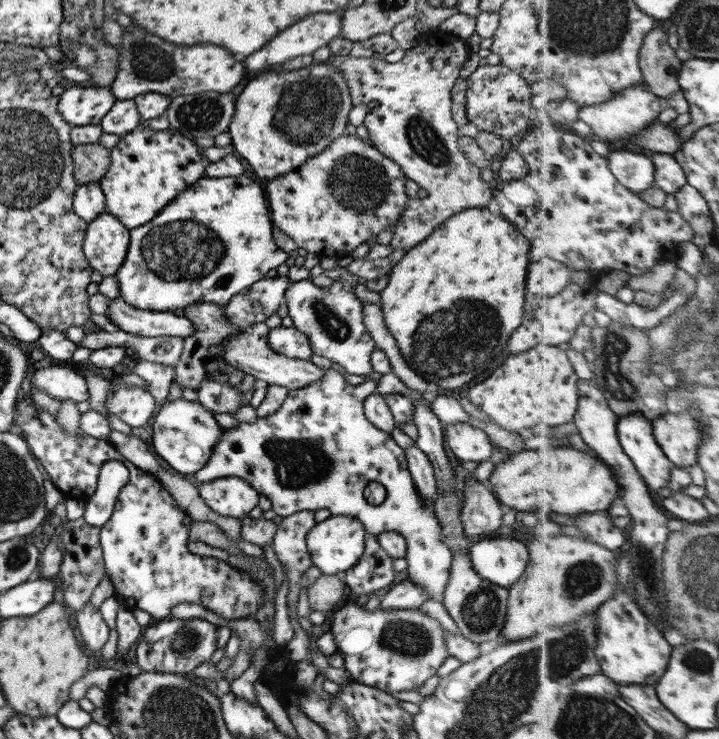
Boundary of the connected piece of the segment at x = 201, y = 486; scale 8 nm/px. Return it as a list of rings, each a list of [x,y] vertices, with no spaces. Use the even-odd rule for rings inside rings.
[[[237,476],[198,482],[197,487],[204,502],[222,516],[241,520],[259,506],[260,495],[253,486]]]

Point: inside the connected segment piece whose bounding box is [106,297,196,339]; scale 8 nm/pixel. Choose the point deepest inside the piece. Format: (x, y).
(147, 323)

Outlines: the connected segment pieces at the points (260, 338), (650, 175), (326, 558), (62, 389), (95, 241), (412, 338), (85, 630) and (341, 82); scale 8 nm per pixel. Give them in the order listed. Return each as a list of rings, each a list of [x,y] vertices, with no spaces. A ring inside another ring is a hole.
[[[259,322],[248,327],[239,335],[228,337],[221,356],[229,366],[255,376],[260,383],[266,386],[278,385],[290,390],[312,386],[314,382],[320,382],[326,370],[318,368],[310,359],[290,358],[271,350],[267,337],[270,329],[266,323]]]
[[[614,151],[609,155],[611,170],[616,177],[636,193],[656,186],[656,163],[640,151]]]
[[[330,515],[326,520],[316,523],[316,526],[307,534],[307,547],[312,562],[324,575],[343,575],[360,560],[365,549],[364,525],[354,517],[344,515]]]
[[[60,363],[34,371],[31,385],[29,394],[42,390],[60,402],[63,400],[73,400],[75,403],[86,402],[90,398],[88,383],[83,375],[76,368],[61,366]]]
[[[100,213],[88,223],[83,241],[84,257],[103,277],[118,272],[128,253],[130,229],[112,213]]]
[[[472,207],[456,212],[447,218],[442,225],[437,226],[427,237],[408,251],[394,266],[389,275],[388,285],[380,292],[380,307],[385,316],[385,325],[394,335],[406,362],[419,375],[430,379],[440,393],[445,391],[459,393],[462,386],[468,386],[470,382],[476,384],[476,382],[488,378],[488,374],[492,374],[492,370],[496,370],[496,366],[500,366],[504,362],[504,358],[508,356],[506,342],[508,342],[510,334],[522,324],[524,316],[524,305],[527,297],[524,296],[524,282],[526,282],[526,274],[532,261],[529,258],[530,244],[528,244],[528,239],[510,221],[483,207]]]
[[[88,603],[77,613],[76,624],[78,624],[78,630],[80,630],[86,646],[94,652],[102,652],[110,630],[102,618],[100,609],[94,608],[91,603]]]
[[[313,62],[305,68],[292,70],[288,72],[266,72],[266,74],[260,74],[256,76],[254,80],[250,80],[248,84],[244,87],[243,91],[235,100],[235,114],[232,118],[232,123],[230,124],[228,133],[232,135],[233,149],[240,154],[248,166],[256,173],[258,179],[265,179],[266,181],[274,180],[274,178],[280,178],[284,174],[289,174],[294,170],[300,168],[300,165],[303,165],[309,158],[316,156],[316,154],[321,154],[324,152],[332,142],[336,141],[340,136],[346,134],[346,126],[348,125],[348,116],[350,110],[353,108],[353,102],[351,101],[351,94],[349,86],[347,85],[345,76],[338,70],[335,66],[332,66],[330,63],[326,62]]]

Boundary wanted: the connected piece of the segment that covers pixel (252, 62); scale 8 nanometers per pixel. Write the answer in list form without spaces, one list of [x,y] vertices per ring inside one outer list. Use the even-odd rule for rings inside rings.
[[[322,13],[306,16],[304,20],[296,22],[294,26],[286,28],[284,32],[280,32],[276,38],[272,38],[268,42],[268,46],[264,46],[262,50],[258,50],[256,54],[246,58],[246,68],[248,70],[268,70],[272,66],[282,66],[286,60],[290,60],[296,56],[304,56],[305,54],[313,54],[318,48],[326,47],[327,44],[341,34],[342,19],[341,13]]]

